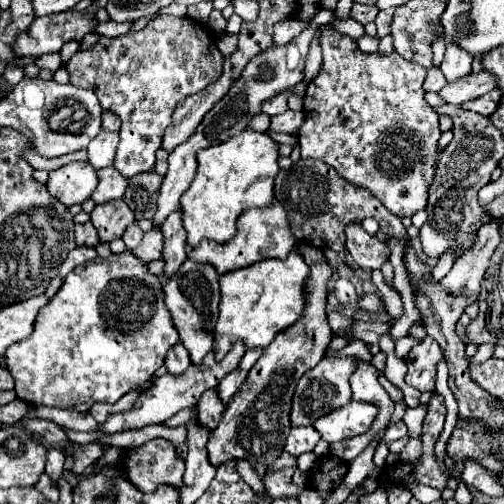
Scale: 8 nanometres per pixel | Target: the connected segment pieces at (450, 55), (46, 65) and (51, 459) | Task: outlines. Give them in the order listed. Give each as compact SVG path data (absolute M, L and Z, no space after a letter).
M448 43L440 69L448 81L456 81L456 79L472 73L472 61L474 61L474 57L468 55L468 51L464 51L462 47L456 47L454 43Z
M52 53L52 55L40 55L34 65L38 69L50 69L50 71L58 71L60 69L60 55Z
M48 449L48 461L46 461L46 473L58 481L64 471L64 453L60 449Z

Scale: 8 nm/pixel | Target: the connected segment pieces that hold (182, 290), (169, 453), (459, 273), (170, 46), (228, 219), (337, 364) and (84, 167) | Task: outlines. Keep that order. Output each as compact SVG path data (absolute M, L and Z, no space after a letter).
M186 259L180 269L166 281L164 285L166 303L172 311L172 319L176 329L180 331L180 341L188 349L190 359L194 365L202 365L204 357L214 351L214 325L218 321L218 303L220 303L220 289L218 289L218 275L214 267L192 263Z
M162 437L132 449L128 455L128 479L142 491L154 491L162 483L182 487L184 469L184 459L178 457L176 447Z
M490 219L484 223L476 235L474 245L464 251L450 273L442 279L442 285L450 293L480 293L480 281L488 269L490 257L500 243L500 219Z
M160 15L144 29L120 37L100 37L100 41L70 57L66 69L70 83L96 93L102 109L122 119L120 145L114 167L124 177L154 169L164 129L172 123L176 105L200 93L222 75L224 55L216 45L216 35L200 21L174 15Z
M244 131L244 135L236 135L220 145L212 145L200 149L198 155L198 171L194 181L190 183L188 191L182 195L180 205L184 213L184 227L188 231L188 245L196 247L202 239L214 239L218 243L226 243L236 237L236 221L238 217L252 207L270 207L274 203L274 177L278 175L278 143L270 139L268 133L258 131Z
M324 357L312 371L308 371L298 387L296 387L296 395L292 399L292 425L312 425L316 419L348 405L352 401L352 389L348 379L352 377L352 373L358 369L360 359L358 357Z
M74 161L56 171L50 171L46 183L50 195L60 199L66 207L86 201L98 187L98 175L88 161Z

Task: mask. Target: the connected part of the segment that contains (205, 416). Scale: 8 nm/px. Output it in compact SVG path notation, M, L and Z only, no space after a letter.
M208 389L204 391L204 395L198 401L198 415L200 415L200 423L204 423L210 429L216 429L222 413L224 413L224 401L220 399L216 389Z

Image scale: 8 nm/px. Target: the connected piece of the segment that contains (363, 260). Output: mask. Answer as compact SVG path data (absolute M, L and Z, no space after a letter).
M348 225L346 231L346 249L352 259L364 271L380 269L390 259L390 249L386 243L368 235L362 225Z

